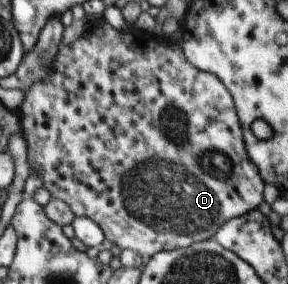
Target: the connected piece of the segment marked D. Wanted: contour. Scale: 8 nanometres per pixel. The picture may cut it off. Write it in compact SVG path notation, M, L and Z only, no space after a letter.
M97 22L87 25L86 32L69 45L58 46L58 54L44 80L36 82L24 93L24 102L18 111L22 132L27 142L28 164L31 170L38 172L42 186L51 194L51 198L63 200L76 217L88 217L94 220L105 238L122 250L134 250L144 259L149 259L158 252L186 248L191 244L214 238L216 231L224 222L258 209L264 201L264 180L258 168L250 162L239 116L228 89L214 76L200 72L190 64L183 50L172 48L170 40L147 33L139 29L131 32L120 32L107 23Z

